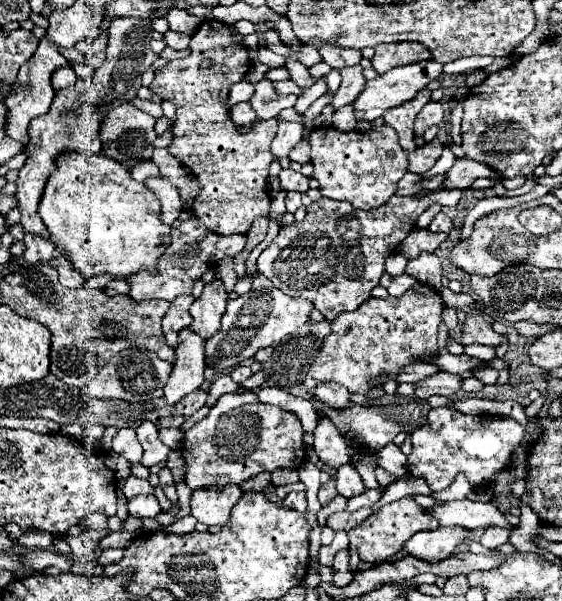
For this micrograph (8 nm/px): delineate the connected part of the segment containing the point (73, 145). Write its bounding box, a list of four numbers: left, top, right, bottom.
[17,17,159,239]

